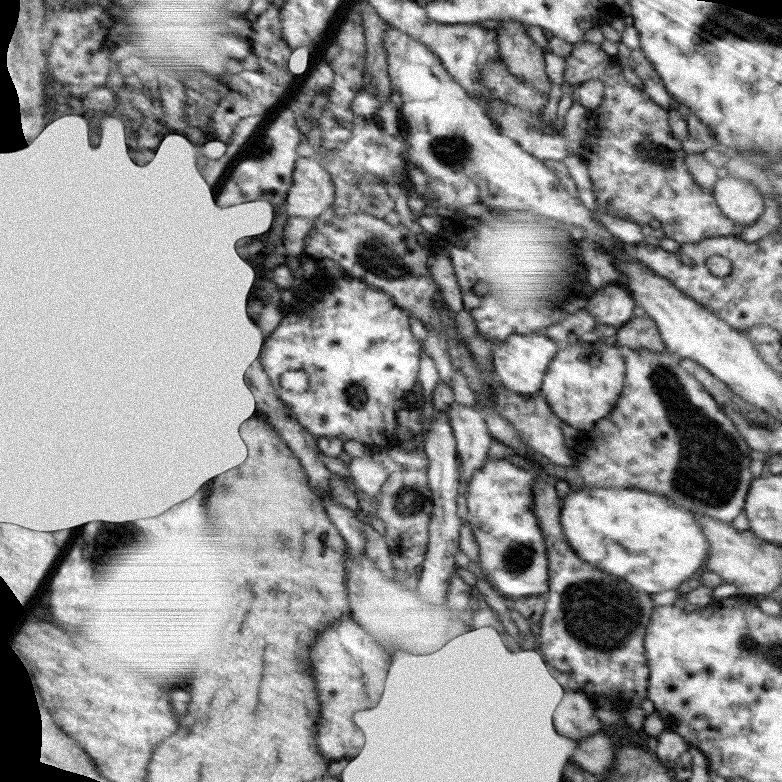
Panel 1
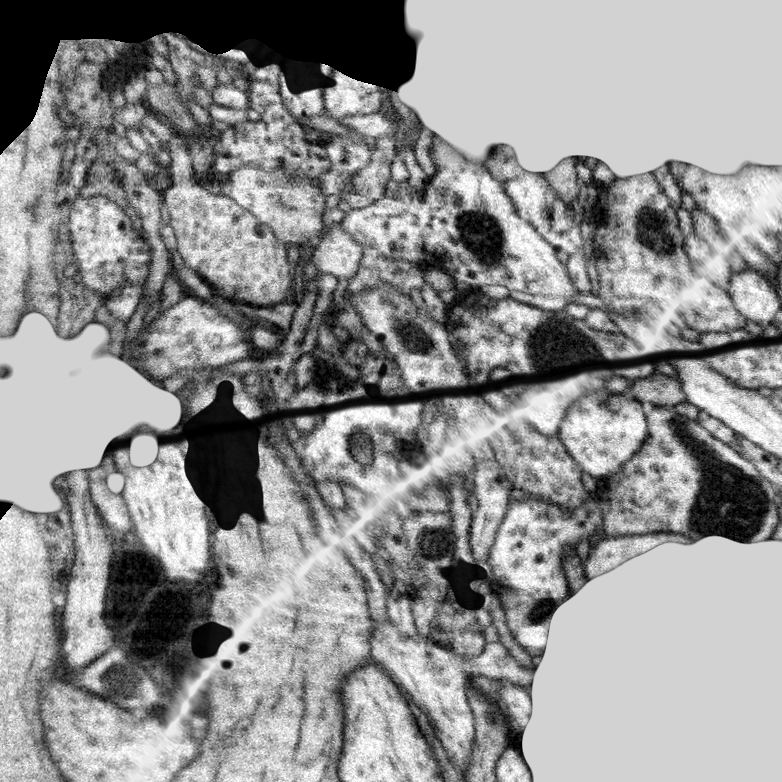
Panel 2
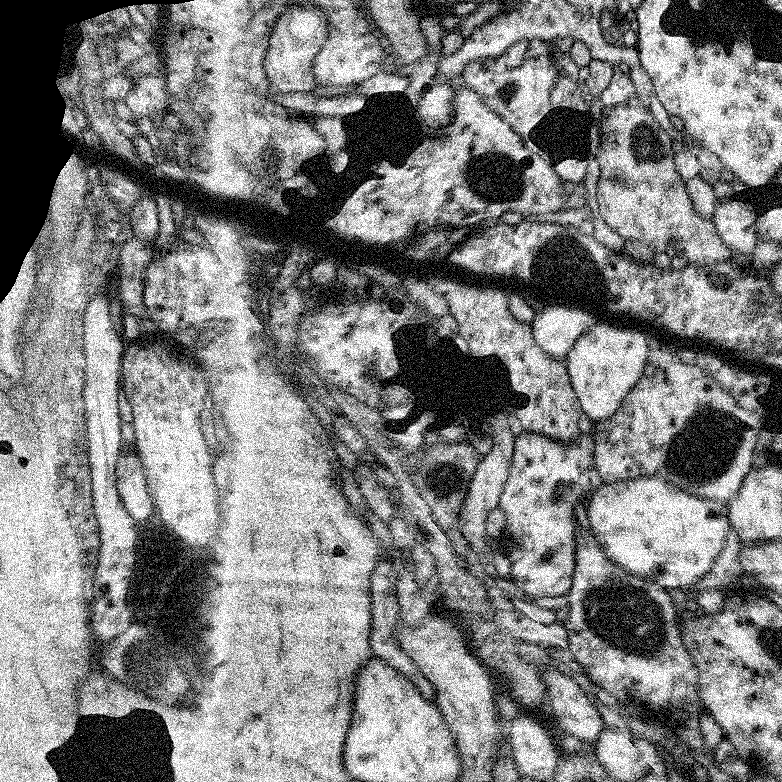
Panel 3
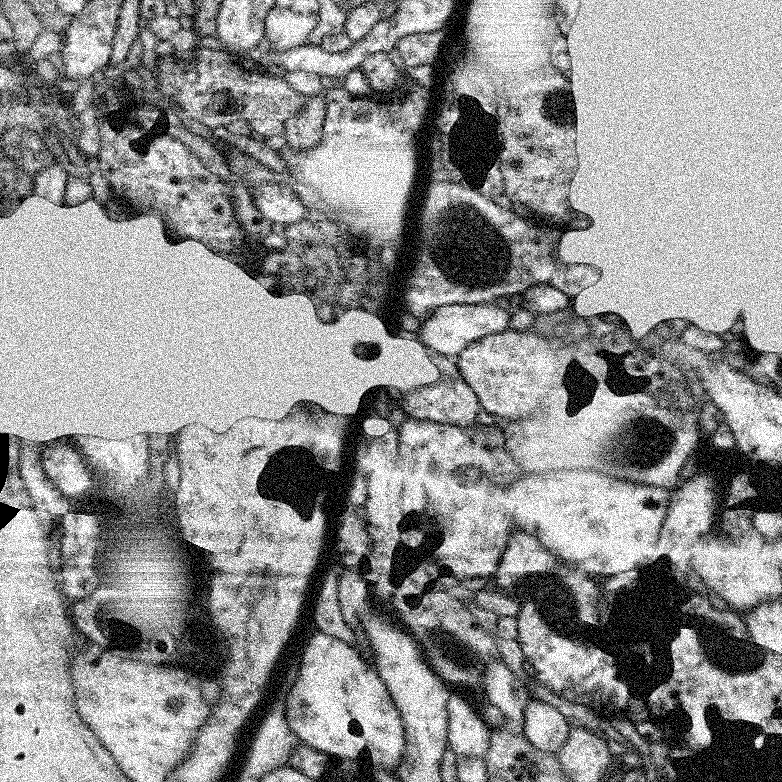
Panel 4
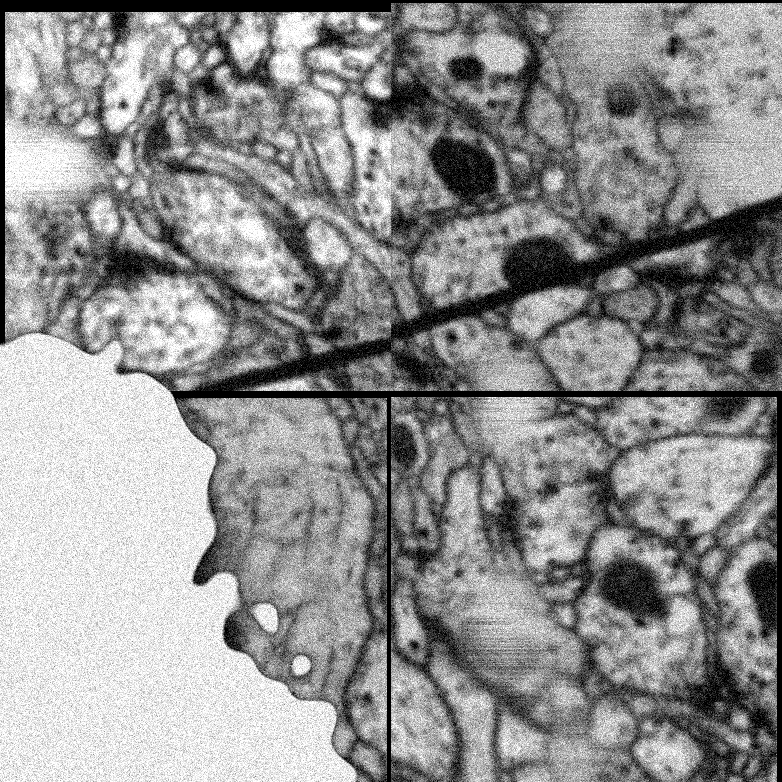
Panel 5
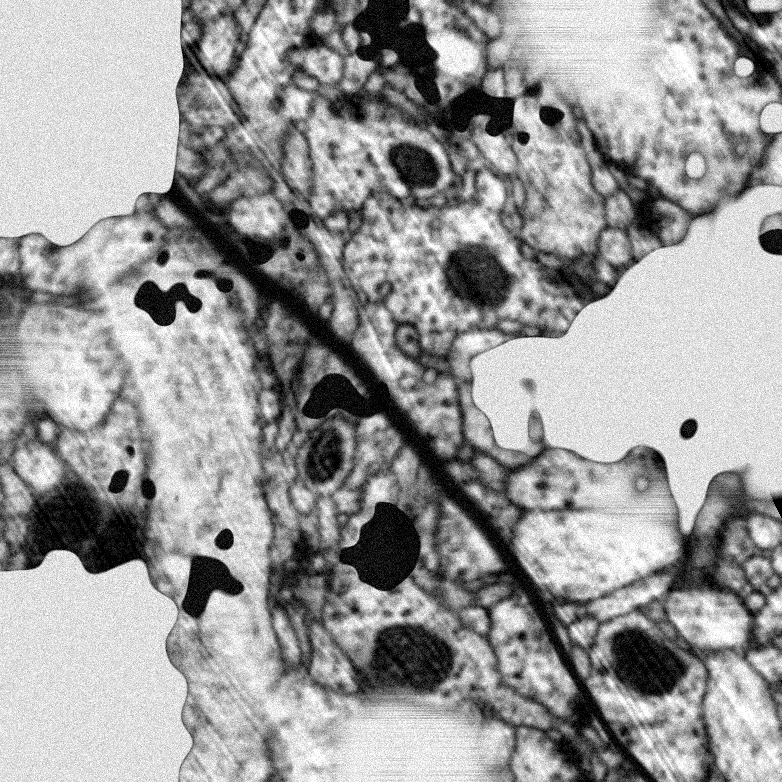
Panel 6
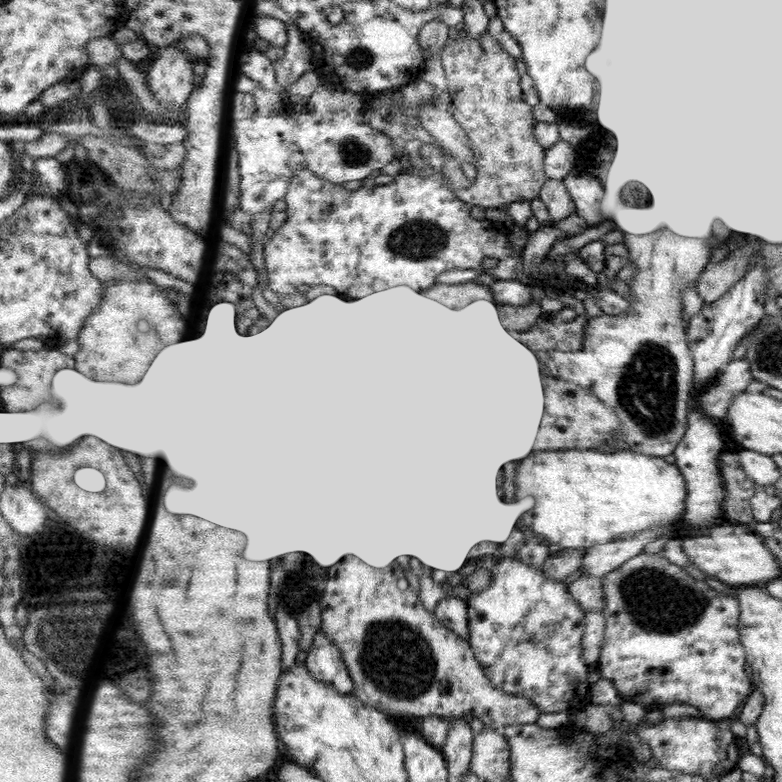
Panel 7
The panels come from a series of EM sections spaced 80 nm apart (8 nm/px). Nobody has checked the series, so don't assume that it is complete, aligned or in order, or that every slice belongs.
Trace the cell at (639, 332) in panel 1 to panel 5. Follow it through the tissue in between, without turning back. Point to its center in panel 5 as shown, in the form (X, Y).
(640, 304)

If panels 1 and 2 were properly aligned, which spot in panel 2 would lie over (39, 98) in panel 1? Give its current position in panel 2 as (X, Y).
(50, 141)

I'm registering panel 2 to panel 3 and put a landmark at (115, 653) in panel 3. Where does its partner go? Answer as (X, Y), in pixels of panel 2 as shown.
(92, 672)

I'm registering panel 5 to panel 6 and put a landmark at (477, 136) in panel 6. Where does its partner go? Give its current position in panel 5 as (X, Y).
(534, 130)

